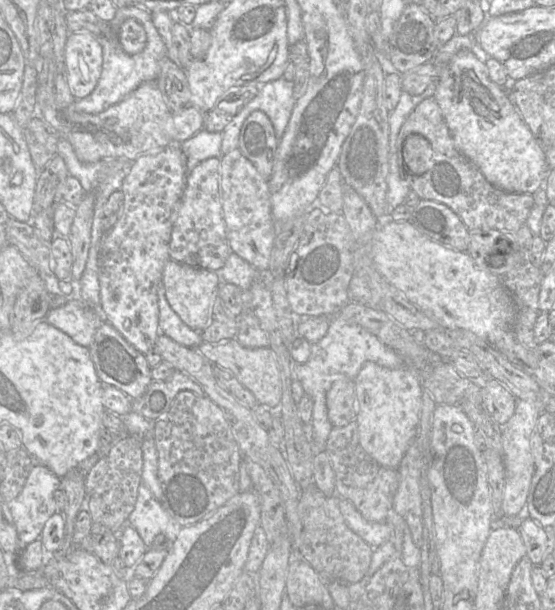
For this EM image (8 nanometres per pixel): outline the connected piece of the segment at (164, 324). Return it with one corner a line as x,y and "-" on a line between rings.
162,282
158,285
158,306
158,326
160,333
189,348
197,348
203,343
201,332
197,332
188,327
171,308
167,301

